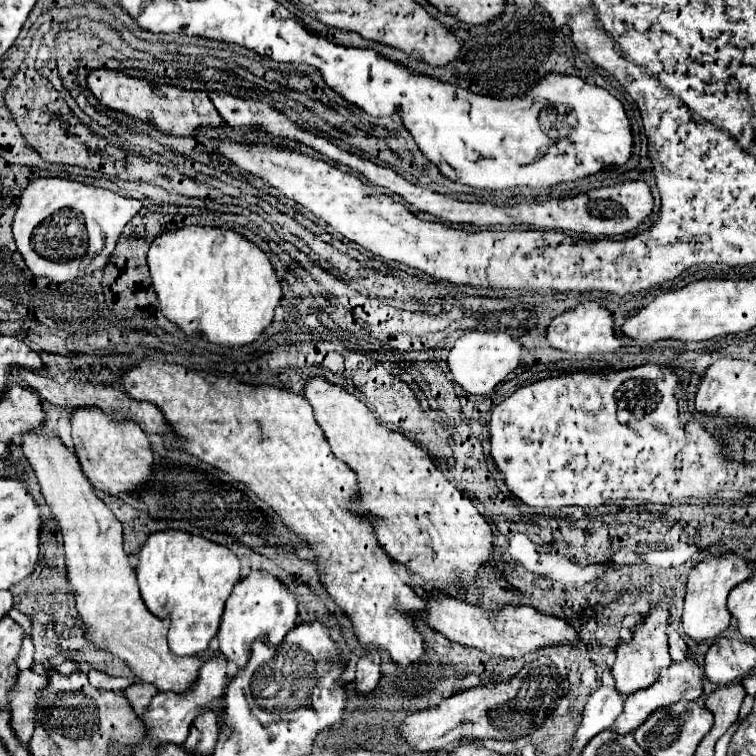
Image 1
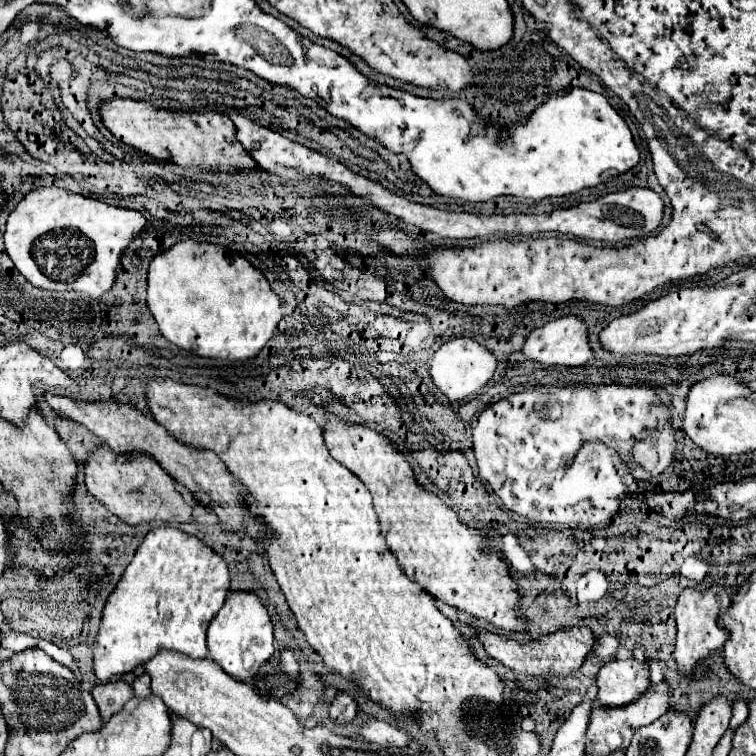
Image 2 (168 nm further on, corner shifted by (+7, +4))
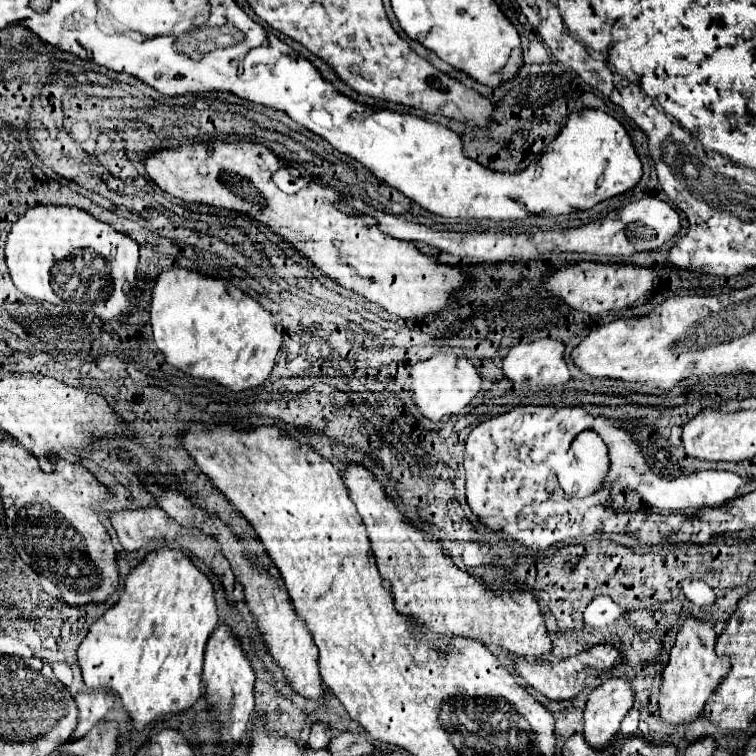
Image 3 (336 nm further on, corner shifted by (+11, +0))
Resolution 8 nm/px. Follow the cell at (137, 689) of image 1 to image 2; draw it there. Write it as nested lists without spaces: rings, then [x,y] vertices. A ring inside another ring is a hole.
[[[120,679],[120,681],[100,683],[90,693],[100,709],[102,721],[108,721],[108,717],[112,717],[112,713],[120,711],[124,707],[124,703],[132,697],[132,687]]]

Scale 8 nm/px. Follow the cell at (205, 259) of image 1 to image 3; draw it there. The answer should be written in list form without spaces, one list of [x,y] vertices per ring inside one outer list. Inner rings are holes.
[[[180,265],[154,279],[150,323],[154,341],[170,365],[192,377],[214,379],[232,391],[262,385],[282,343],[272,315],[256,299],[220,277],[206,277]]]

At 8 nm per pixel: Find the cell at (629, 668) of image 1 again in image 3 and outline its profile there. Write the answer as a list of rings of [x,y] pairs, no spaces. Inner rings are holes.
[[[614,677],[592,689],[584,709],[584,735],[586,741],[602,749],[610,745],[614,735],[620,731],[624,715],[632,709],[634,693],[630,683],[622,677]]]

